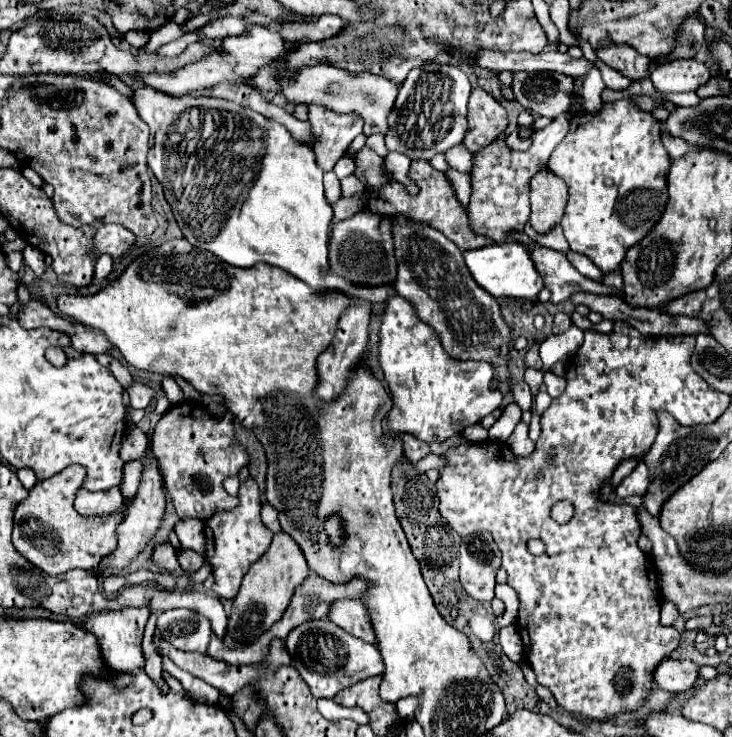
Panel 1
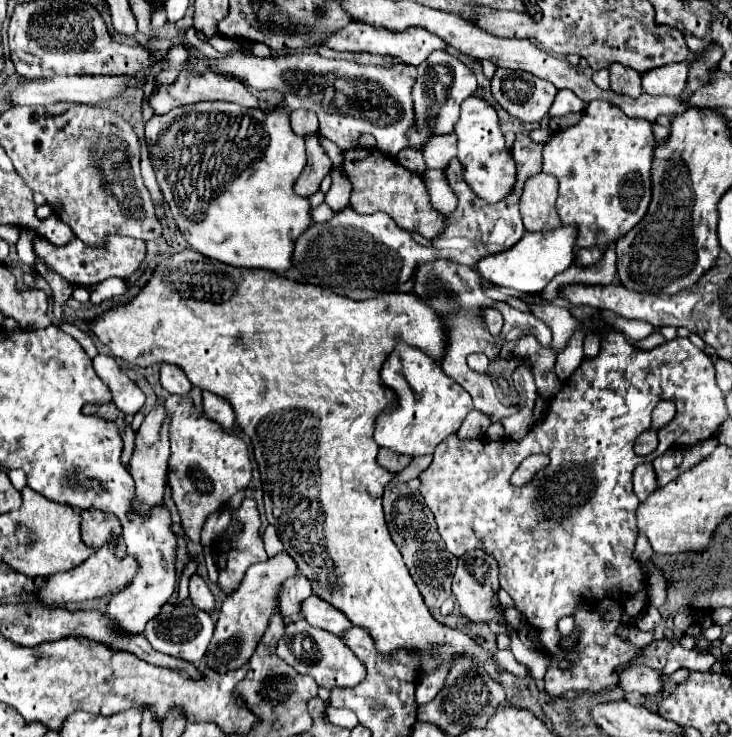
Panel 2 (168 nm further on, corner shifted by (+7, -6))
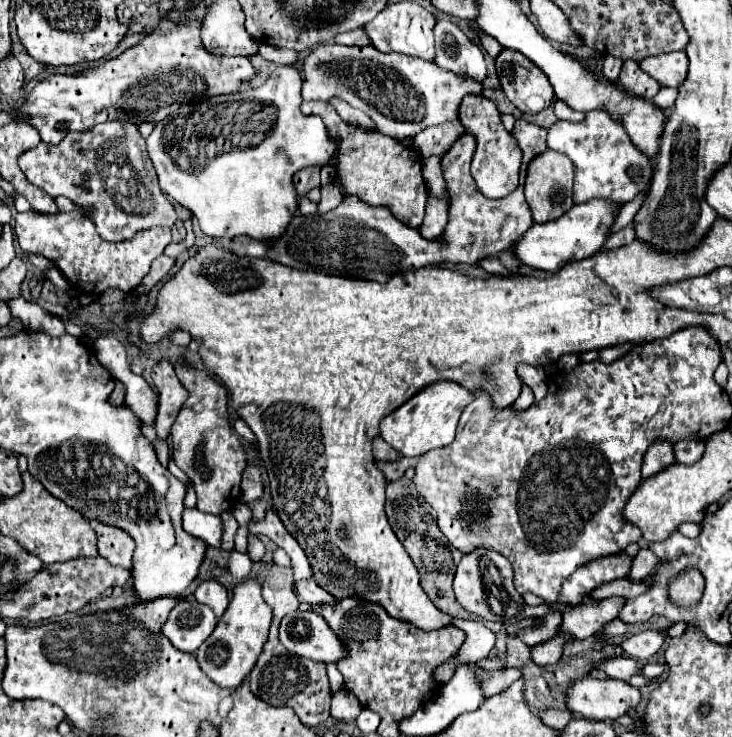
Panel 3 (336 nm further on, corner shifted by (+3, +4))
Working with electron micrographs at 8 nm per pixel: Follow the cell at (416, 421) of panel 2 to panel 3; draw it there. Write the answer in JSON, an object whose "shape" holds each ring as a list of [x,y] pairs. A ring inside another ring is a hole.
{"shape":[[[438,381],[418,391],[412,399],[408,399],[404,405],[394,409],[390,415],[382,417],[380,437],[388,445],[392,445],[402,457],[420,457],[432,449],[446,447],[454,441],[458,417],[470,401],[472,401],[472,393],[466,391],[464,387],[450,381]]]}

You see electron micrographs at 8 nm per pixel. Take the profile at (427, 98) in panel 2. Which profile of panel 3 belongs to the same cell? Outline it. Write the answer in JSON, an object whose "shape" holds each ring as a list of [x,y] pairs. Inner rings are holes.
{"shape":[[[438,21],[434,27],[436,37],[436,65],[474,77],[486,79],[486,61],[480,47],[452,21]]]}

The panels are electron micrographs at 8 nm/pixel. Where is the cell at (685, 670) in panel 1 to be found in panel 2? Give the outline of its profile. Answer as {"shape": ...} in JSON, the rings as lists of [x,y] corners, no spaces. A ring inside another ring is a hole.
{"shape":[[[630,665],[620,673],[620,689],[626,693],[638,691],[642,695],[656,695],[658,691],[664,689],[664,679],[662,671],[644,667],[644,665]]]}

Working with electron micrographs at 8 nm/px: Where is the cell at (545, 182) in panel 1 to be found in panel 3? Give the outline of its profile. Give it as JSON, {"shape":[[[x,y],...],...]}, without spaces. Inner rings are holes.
{"shape":[[[546,149],[544,153],[536,155],[528,165],[526,175],[526,201],[532,209],[532,217],[536,223],[546,223],[562,217],[572,205],[572,185],[574,185],[574,165],[562,153]]]}

